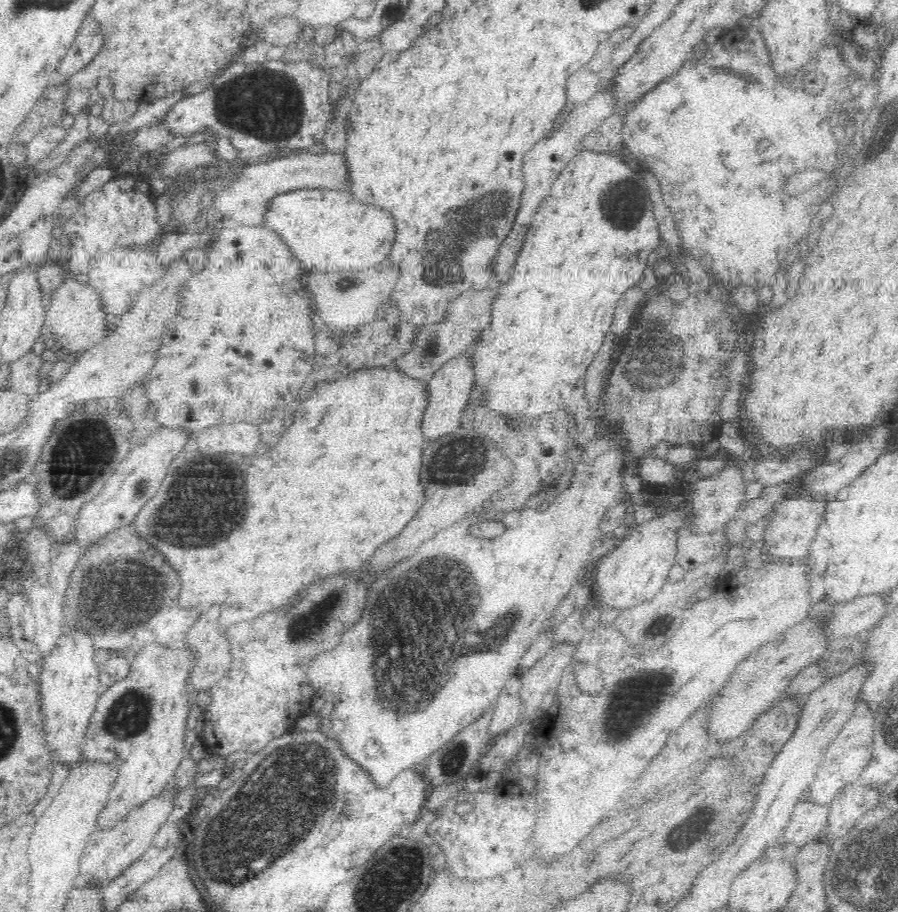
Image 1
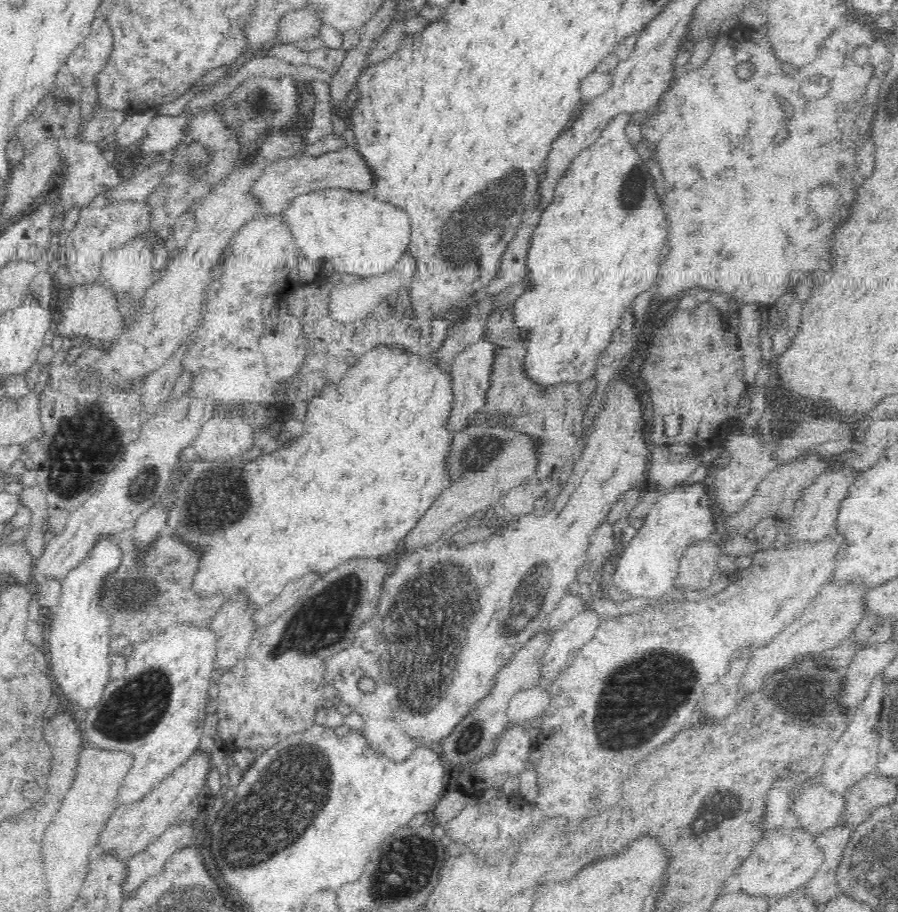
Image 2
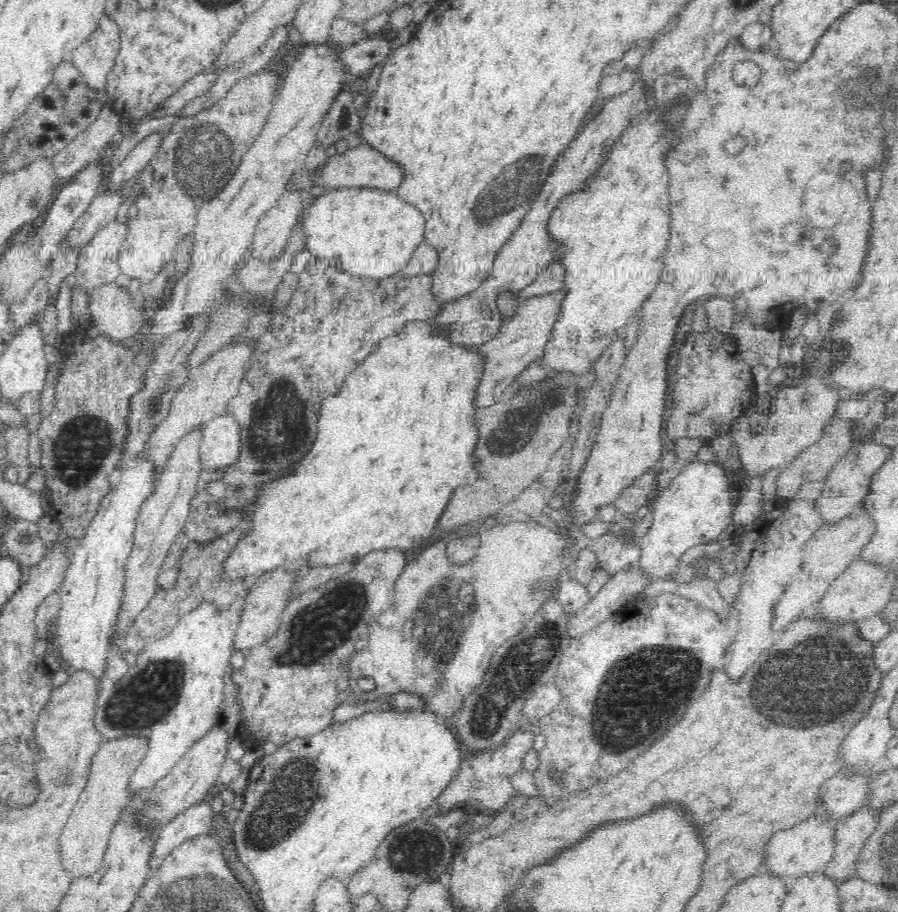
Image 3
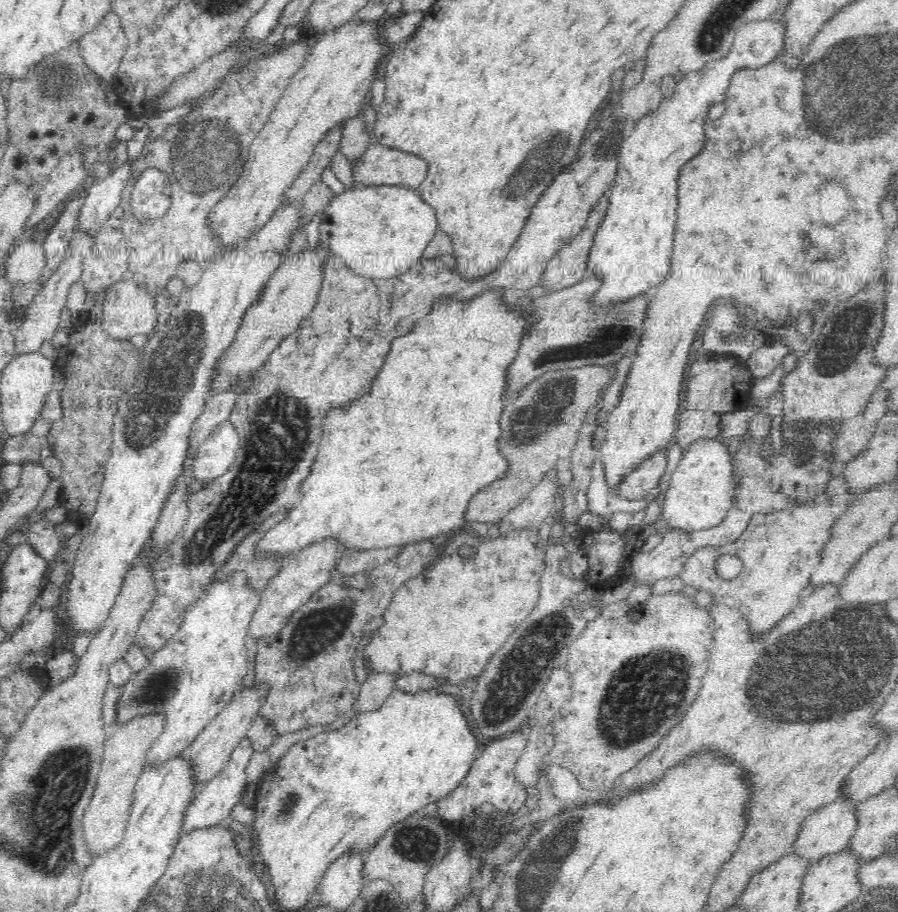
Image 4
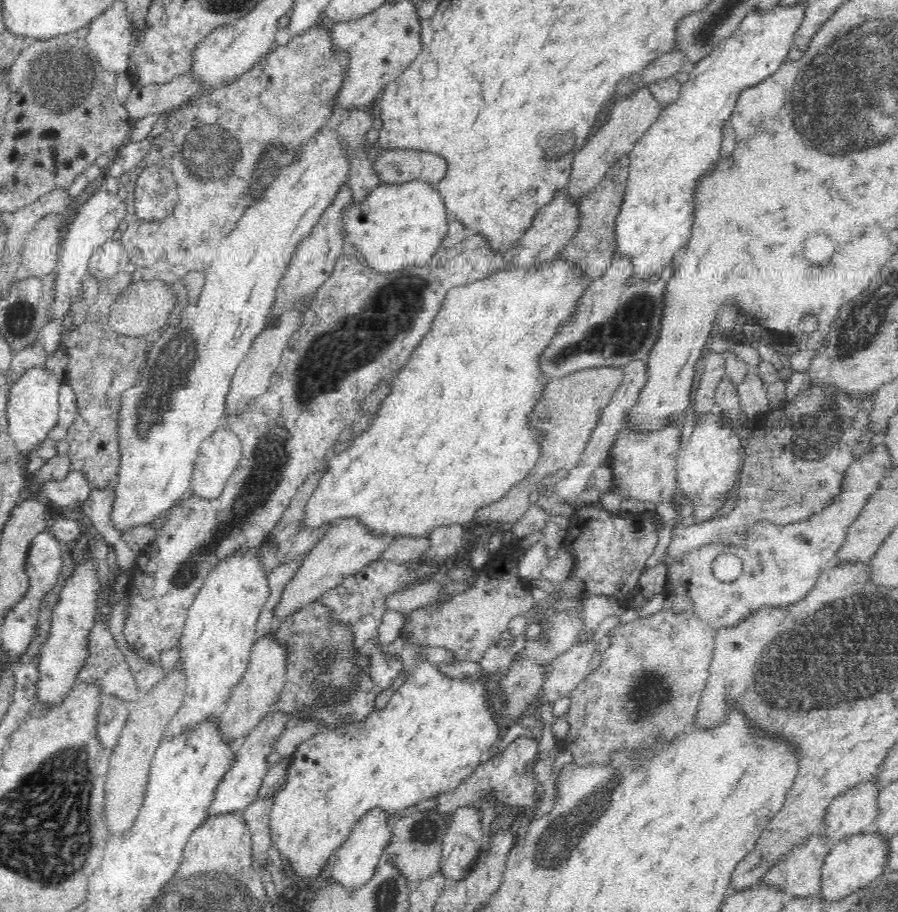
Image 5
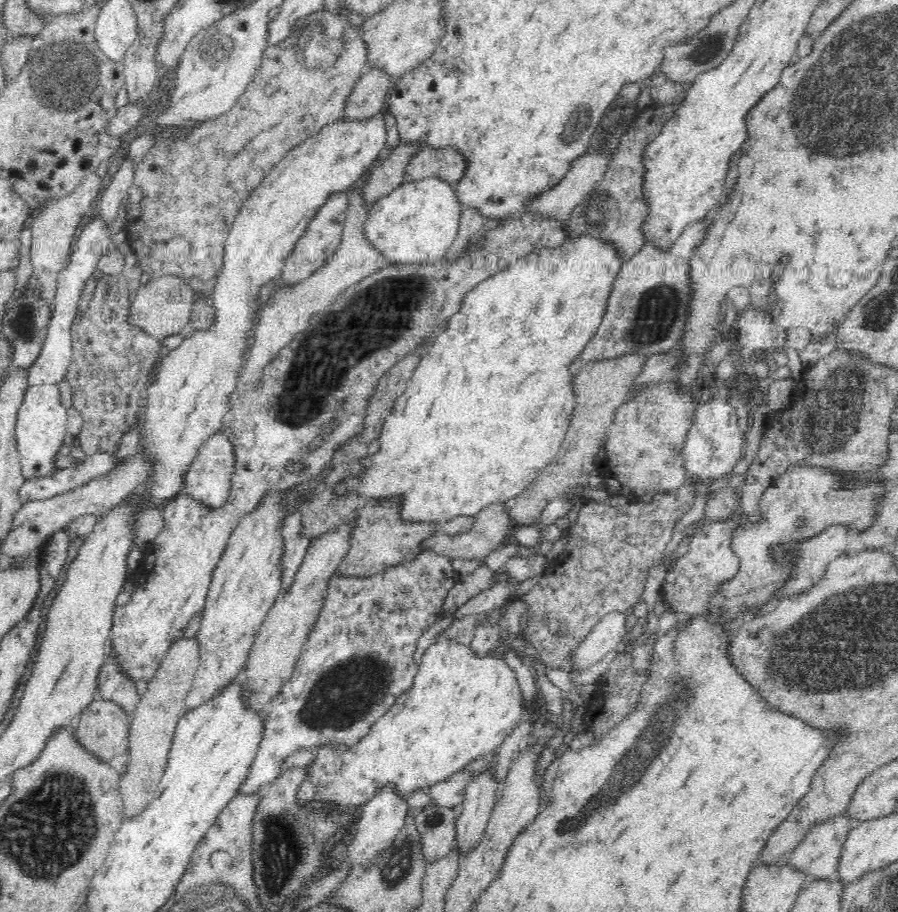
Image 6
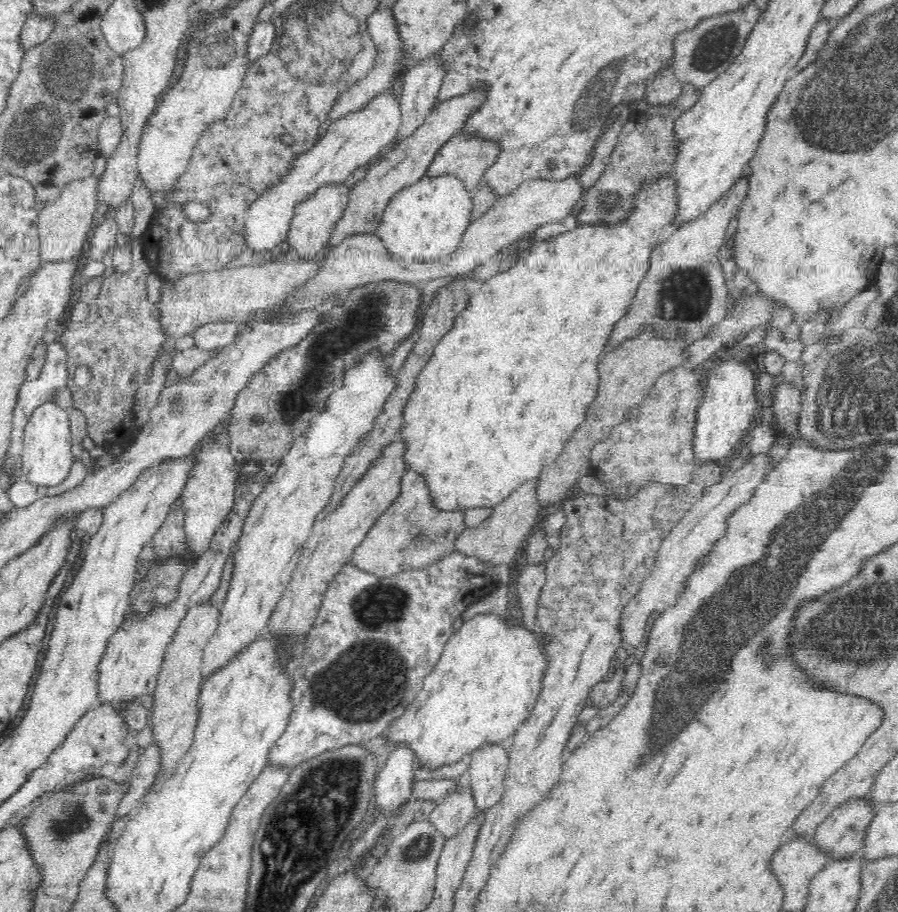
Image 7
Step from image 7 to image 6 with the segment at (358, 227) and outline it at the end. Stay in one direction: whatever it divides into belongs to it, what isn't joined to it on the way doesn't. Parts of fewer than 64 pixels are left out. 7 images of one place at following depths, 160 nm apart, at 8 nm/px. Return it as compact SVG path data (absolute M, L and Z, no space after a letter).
M401 144L390 156L379 159L379 164L372 168L363 185L368 204L402 184L406 163L413 152L420 148L420 144Z

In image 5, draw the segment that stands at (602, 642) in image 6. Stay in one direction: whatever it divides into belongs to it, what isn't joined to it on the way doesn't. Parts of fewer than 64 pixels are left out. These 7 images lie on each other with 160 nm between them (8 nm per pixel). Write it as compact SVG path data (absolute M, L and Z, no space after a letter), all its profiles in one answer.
M593 639L576 643L570 650L560 654L552 664L550 676L544 680L544 702L555 704L556 700L572 692L583 679L592 656L598 649L598 641Z

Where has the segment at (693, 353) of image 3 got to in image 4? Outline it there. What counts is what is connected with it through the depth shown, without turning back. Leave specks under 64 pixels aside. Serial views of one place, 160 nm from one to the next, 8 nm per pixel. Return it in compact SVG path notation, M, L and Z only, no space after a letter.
M706 352L705 356L694 358L686 368L686 392L684 392L685 410L710 410L720 414L736 412L749 408L749 395L753 377L742 358L730 353Z

